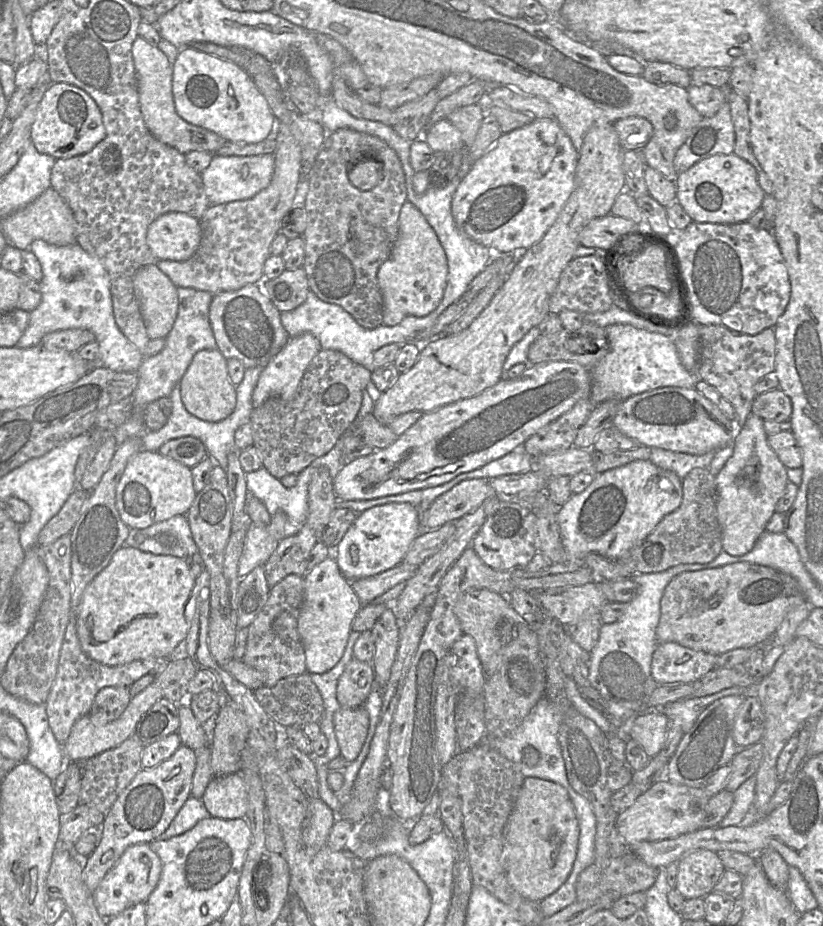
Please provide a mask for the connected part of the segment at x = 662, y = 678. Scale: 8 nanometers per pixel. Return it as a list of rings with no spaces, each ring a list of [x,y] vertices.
[[[675,642],[658,643],[651,675],[660,684],[692,684],[716,668],[717,655],[692,650]]]

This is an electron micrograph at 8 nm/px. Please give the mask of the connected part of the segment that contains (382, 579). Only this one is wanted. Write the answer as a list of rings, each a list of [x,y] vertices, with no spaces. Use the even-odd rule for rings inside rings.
[[[402,561],[397,566],[382,573],[365,578],[349,580],[349,582],[362,606],[365,606],[395,585],[411,579],[418,568],[417,566]]]

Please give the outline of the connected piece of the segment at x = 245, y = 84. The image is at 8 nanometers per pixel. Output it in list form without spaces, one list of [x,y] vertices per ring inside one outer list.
[[[192,47],[181,48],[175,63],[173,63],[172,91],[176,112],[183,120],[194,126],[202,127],[216,133],[224,138],[227,142],[244,142],[248,144],[254,144],[265,140],[272,132],[277,133],[276,127],[278,127],[279,121],[273,115],[266,98],[258,90],[251,77],[242,68],[232,62],[221,60],[210,54],[198,51]]]

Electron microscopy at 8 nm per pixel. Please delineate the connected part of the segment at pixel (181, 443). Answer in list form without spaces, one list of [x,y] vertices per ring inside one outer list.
[[[191,436],[169,440],[160,446],[158,452],[189,468],[194,467],[208,456],[205,445]]]

